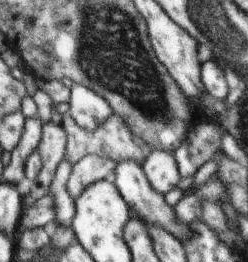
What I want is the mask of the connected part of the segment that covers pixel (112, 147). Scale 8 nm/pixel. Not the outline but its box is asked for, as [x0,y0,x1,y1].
[61,114,152,167]

